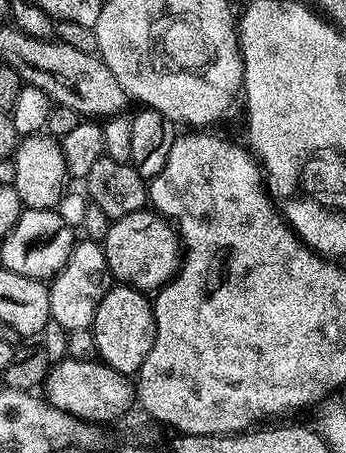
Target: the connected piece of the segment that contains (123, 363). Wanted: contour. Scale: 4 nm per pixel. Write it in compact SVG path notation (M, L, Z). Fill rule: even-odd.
M115 283L100 298L100 306L96 306L96 318L92 325L96 338L98 360L120 374L133 377L144 366L144 358L152 350L152 342L156 338L156 322L154 321L154 305L147 293L129 288L126 284Z

